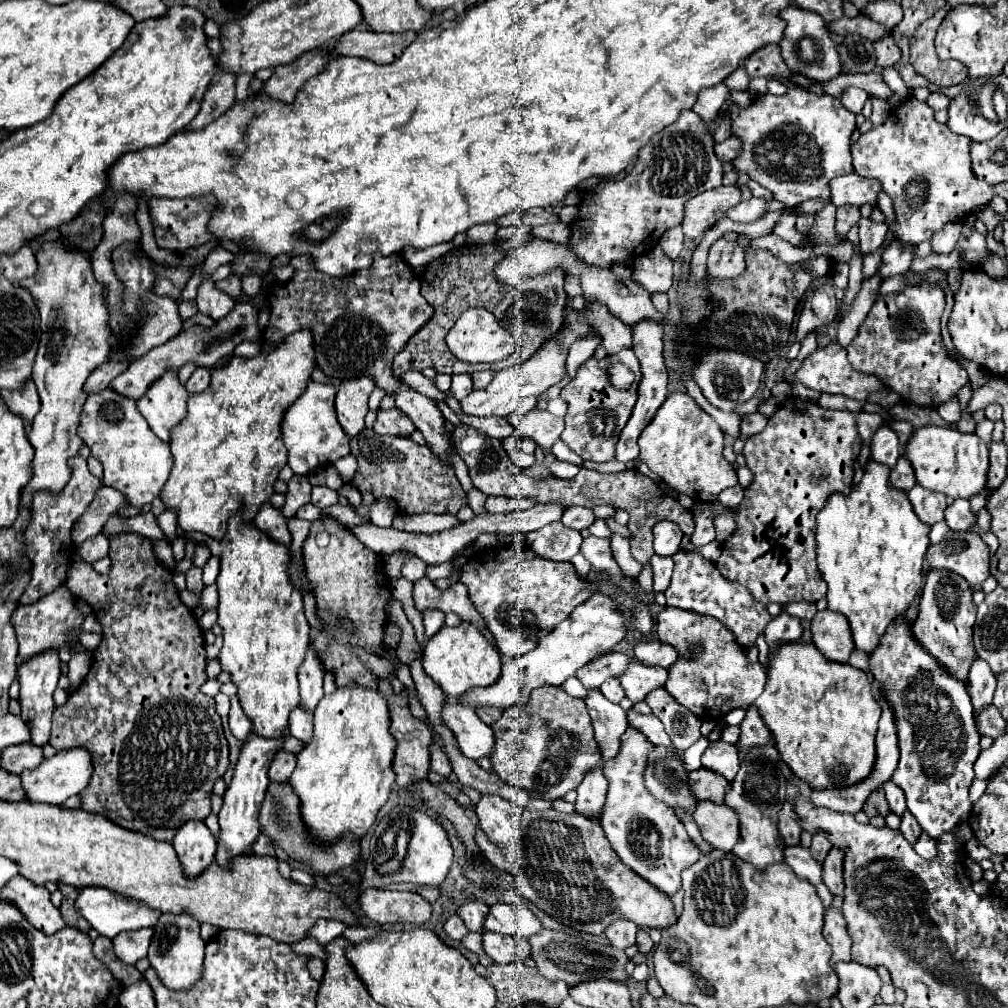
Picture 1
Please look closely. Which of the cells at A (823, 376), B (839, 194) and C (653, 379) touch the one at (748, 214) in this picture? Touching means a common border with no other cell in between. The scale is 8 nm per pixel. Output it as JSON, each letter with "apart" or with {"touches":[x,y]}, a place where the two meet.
{"A":"apart","B":"apart","C":"apart"}

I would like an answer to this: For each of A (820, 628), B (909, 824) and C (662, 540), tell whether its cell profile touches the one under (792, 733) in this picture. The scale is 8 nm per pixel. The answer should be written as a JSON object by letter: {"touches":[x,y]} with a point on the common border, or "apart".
{"A":{"touches":[825,656]},"B":"apart","C":"apart"}

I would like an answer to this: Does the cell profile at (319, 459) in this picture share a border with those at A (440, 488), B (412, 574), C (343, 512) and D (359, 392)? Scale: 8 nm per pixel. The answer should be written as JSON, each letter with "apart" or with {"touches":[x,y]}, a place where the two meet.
{"A":{"touches":[349,445]},"B":"apart","C":"apart","D":{"touches":[336,414]}}

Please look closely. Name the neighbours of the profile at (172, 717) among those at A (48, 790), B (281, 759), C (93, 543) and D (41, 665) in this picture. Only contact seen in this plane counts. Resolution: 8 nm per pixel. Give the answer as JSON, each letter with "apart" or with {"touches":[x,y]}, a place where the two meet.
{"A":{"touches":[91,759]},"B":"apart","C":{"touches":[82,558]},"D":{"touches":[51,723]}}

